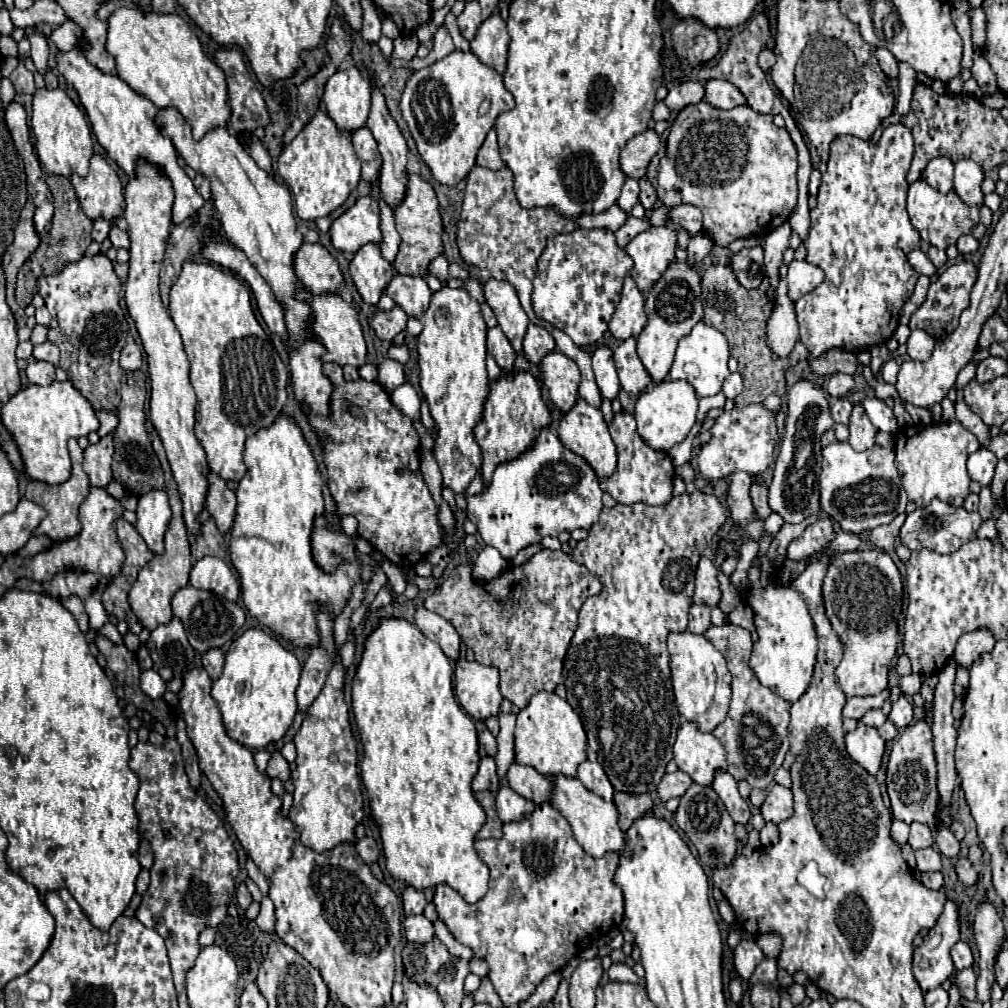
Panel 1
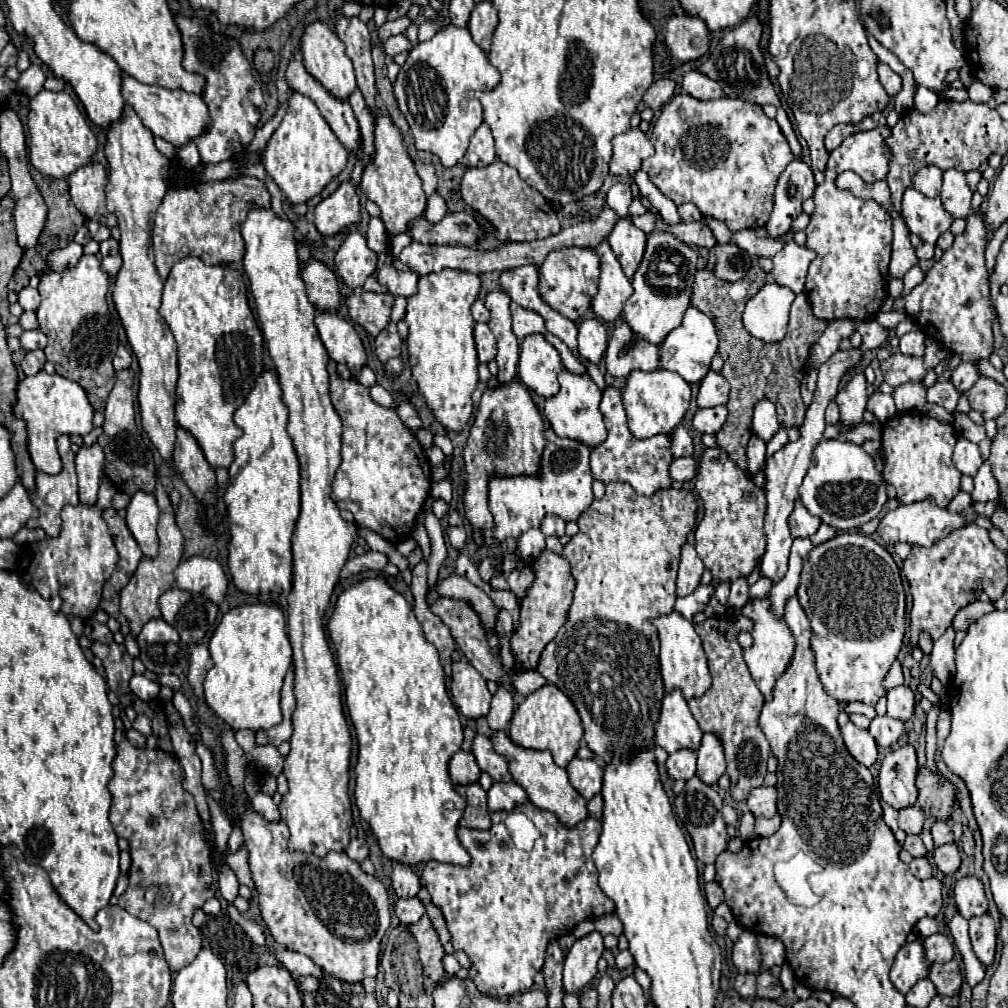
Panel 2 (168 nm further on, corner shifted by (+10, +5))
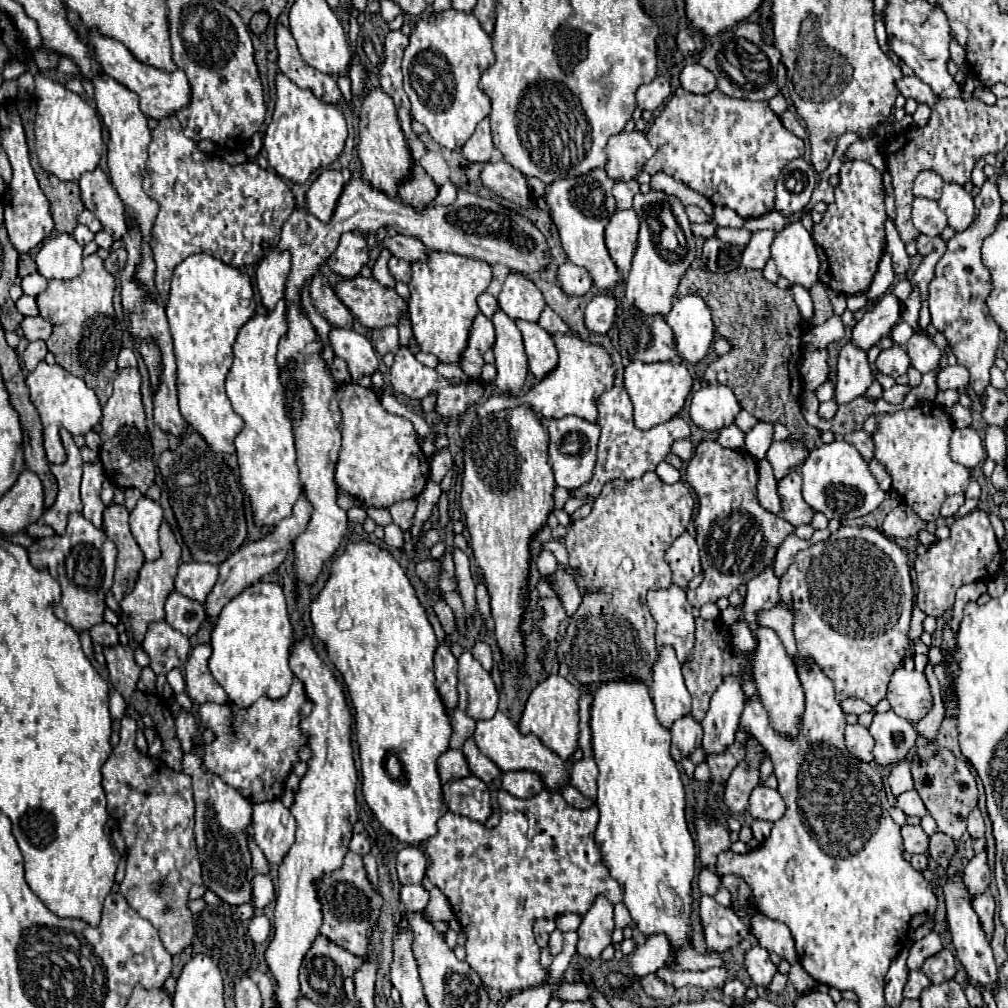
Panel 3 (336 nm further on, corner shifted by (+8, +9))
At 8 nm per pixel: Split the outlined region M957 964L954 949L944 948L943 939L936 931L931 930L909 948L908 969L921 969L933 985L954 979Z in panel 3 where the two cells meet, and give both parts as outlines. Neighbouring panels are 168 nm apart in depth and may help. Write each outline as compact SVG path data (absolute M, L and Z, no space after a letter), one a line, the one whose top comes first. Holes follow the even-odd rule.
M931 930L926 937L911 944L907 959L908 969L921 969L926 959L929 959L932 955L937 955L942 949L944 949L943 939L941 939L941 936L936 931Z
M947 947L937 955L932 955L932 957L926 959L922 964L921 970L930 979L931 984L940 985L940 983L954 979L957 964L954 949Z

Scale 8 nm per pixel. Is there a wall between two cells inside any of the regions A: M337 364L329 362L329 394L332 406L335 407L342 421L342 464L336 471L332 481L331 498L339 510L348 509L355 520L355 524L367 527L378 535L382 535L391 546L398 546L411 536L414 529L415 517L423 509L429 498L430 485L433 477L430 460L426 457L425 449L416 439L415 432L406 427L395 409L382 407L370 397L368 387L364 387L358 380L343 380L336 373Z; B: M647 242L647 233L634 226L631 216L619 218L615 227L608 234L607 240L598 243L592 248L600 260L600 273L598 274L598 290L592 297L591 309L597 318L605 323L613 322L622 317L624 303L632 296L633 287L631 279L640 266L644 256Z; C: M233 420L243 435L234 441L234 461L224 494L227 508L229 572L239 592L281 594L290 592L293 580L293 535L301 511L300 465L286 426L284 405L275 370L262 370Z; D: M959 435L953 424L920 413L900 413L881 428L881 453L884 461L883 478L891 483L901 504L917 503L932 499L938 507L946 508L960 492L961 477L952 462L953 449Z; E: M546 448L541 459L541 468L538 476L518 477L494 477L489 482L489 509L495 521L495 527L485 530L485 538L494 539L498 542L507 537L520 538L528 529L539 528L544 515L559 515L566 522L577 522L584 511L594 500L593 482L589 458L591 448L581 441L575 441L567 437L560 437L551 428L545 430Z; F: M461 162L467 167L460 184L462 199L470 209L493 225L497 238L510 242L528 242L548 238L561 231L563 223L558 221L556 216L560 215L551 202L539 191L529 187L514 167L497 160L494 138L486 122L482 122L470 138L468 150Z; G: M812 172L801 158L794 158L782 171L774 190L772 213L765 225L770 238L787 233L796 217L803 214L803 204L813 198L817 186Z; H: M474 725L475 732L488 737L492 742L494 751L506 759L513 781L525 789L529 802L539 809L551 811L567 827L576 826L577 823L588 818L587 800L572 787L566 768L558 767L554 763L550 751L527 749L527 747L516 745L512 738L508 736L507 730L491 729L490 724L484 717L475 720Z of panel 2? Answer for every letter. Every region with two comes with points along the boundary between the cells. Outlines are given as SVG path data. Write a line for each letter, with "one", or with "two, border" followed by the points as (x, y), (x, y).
A: one
B: two, border (607, 240), (623, 272), (630, 279)
C: one
D: one
E: one
F: two, border (496, 160), (494, 159), (485, 166), (467, 168)
G: one
H: one

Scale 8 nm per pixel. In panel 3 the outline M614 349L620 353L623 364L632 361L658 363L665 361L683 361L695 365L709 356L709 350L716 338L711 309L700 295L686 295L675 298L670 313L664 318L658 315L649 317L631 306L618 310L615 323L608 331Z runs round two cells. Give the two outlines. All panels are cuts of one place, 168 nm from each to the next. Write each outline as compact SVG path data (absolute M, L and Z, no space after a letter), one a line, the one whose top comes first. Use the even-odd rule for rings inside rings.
M686 295L686 297L675 298L670 313L664 318L668 323L674 336L675 351L679 361L685 364L695 365L709 356L709 350L716 338L715 327L712 320L711 309L706 305L700 295Z
M624 306L618 310L615 323L608 331L614 349L620 353L623 364L627 366L632 361L642 363L658 363L665 361L679 361L675 351L674 336L666 320L658 315L649 317L631 306Z

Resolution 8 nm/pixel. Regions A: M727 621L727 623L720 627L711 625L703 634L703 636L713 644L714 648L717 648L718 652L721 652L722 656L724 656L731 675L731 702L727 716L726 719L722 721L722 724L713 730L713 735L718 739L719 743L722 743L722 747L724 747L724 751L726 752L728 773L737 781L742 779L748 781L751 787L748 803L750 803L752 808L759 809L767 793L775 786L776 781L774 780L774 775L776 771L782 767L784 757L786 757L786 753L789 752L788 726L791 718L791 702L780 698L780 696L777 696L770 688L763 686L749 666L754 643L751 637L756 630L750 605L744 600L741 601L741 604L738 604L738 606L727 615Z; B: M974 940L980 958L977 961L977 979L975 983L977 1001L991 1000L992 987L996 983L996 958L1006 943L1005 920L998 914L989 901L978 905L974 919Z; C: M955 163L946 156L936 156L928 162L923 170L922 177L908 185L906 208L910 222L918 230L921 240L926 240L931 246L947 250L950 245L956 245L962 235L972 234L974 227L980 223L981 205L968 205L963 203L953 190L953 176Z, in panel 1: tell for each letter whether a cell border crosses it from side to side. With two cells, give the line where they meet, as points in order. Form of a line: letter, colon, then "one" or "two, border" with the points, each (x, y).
A: two, border (728, 622), (745, 627), (752, 633)
B: one
C: two, border (923, 176), (935, 189), (943, 193), (952, 190)

